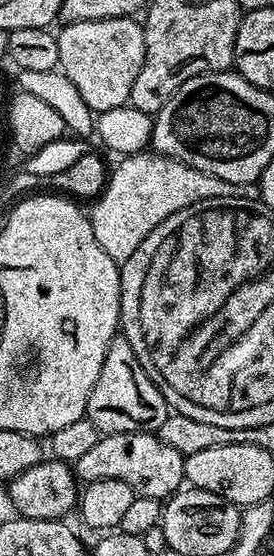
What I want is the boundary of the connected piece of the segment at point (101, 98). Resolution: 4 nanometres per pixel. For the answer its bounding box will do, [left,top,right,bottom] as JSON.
[58,17,146,113]

